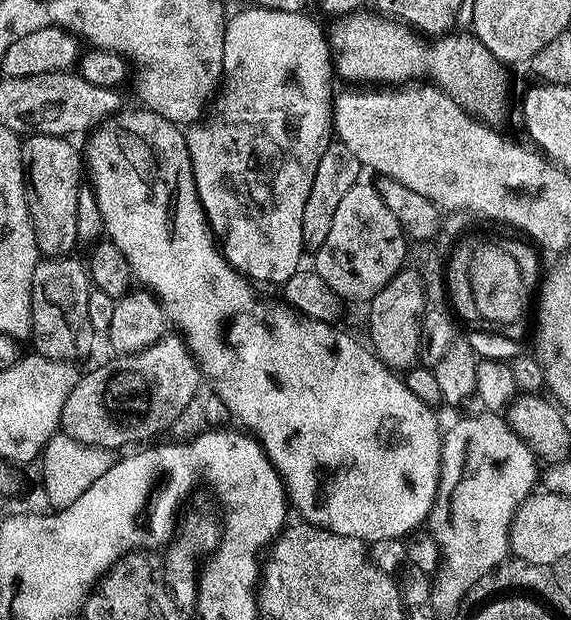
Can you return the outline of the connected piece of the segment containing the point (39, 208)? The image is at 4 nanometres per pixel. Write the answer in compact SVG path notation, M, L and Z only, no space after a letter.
M34 134L26 142L25 180L27 182L27 206L35 242L44 258L61 258L76 252L80 244L77 235L77 203L81 180L85 173L85 161L70 145L67 137Z

